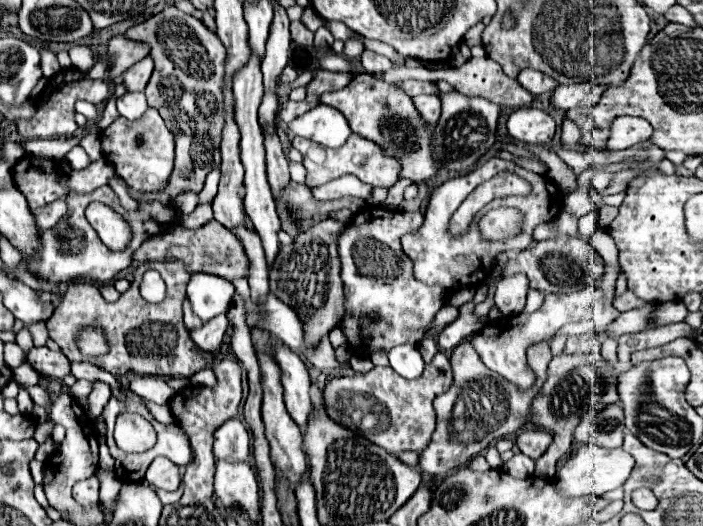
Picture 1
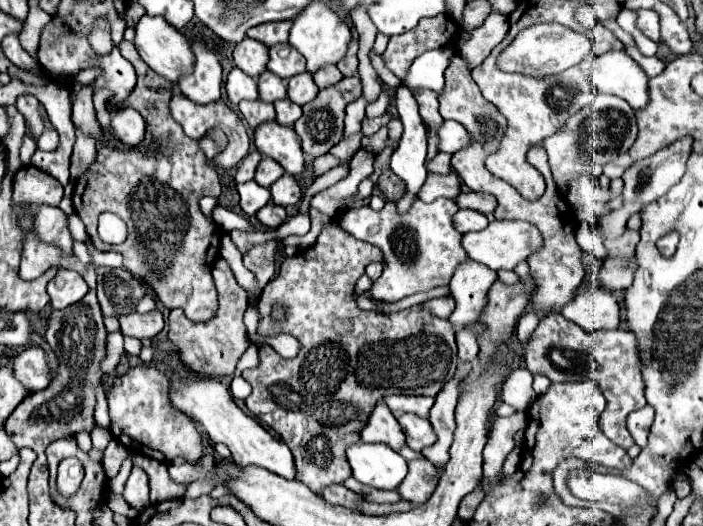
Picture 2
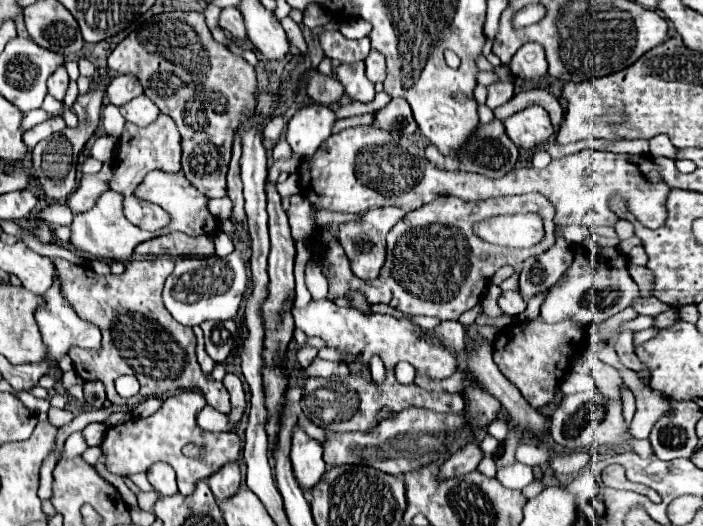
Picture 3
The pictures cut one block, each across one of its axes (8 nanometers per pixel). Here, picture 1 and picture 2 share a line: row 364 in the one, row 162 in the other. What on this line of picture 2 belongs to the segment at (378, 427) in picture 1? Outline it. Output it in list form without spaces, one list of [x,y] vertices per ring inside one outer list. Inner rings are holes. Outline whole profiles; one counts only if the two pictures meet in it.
[[[438,152],[432,160],[426,162],[426,168],[432,174],[450,174],[452,172],[452,168],[450,168],[450,154]]]

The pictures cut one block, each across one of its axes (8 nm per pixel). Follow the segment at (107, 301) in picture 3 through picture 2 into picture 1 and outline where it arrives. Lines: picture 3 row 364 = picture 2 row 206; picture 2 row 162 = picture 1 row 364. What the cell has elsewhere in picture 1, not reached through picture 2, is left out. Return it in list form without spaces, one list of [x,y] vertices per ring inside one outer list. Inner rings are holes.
[[[146,262],[144,266],[138,266],[134,270],[134,282],[130,290],[126,290],[116,302],[106,302],[100,296],[100,290],[92,284],[82,282],[70,282],[66,288],[66,300],[58,306],[58,310],[52,314],[52,318],[46,322],[50,338],[62,348],[62,352],[72,362],[90,362],[116,378],[126,376],[128,372],[140,374],[140,376],[192,376],[204,368],[208,368],[216,358],[214,354],[208,354],[200,350],[192,338],[190,332],[184,326],[182,320],[182,302],[186,300],[186,284],[190,278],[190,270],[186,270],[184,262]],[[146,270],[158,270],[166,282],[166,298],[160,304],[146,302],[138,286],[142,282],[142,276]],[[96,322],[96,326],[102,326],[110,340],[110,352],[106,356],[82,356],[76,348],[76,332],[82,326]]]

